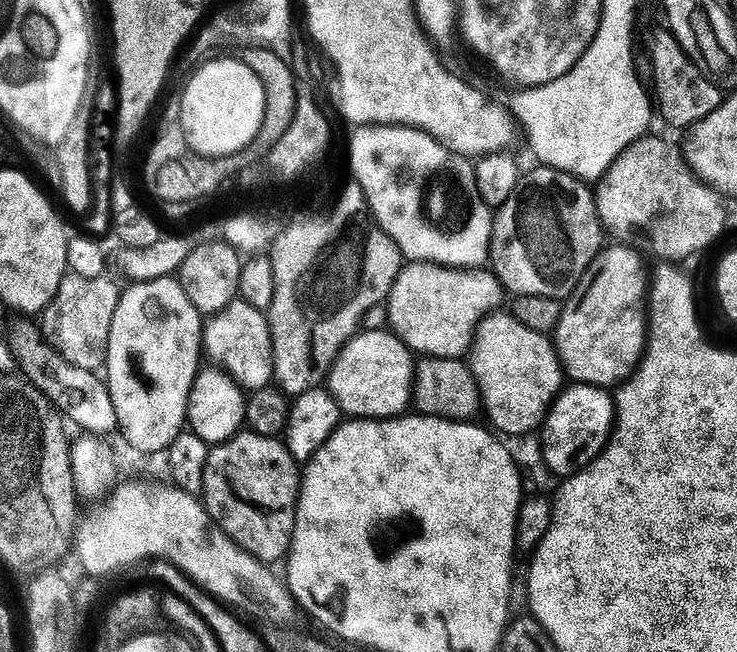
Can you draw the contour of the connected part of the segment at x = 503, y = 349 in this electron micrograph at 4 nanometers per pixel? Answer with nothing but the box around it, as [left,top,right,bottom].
[470,314,566,436]

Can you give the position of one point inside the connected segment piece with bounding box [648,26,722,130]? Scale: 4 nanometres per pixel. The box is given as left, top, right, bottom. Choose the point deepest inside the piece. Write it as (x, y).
(687, 95)

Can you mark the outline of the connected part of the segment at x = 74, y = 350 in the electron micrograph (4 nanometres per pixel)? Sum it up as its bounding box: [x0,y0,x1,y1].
[43,279,122,372]

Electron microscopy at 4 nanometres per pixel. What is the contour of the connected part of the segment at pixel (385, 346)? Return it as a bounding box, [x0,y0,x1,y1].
[326,330,414,420]

